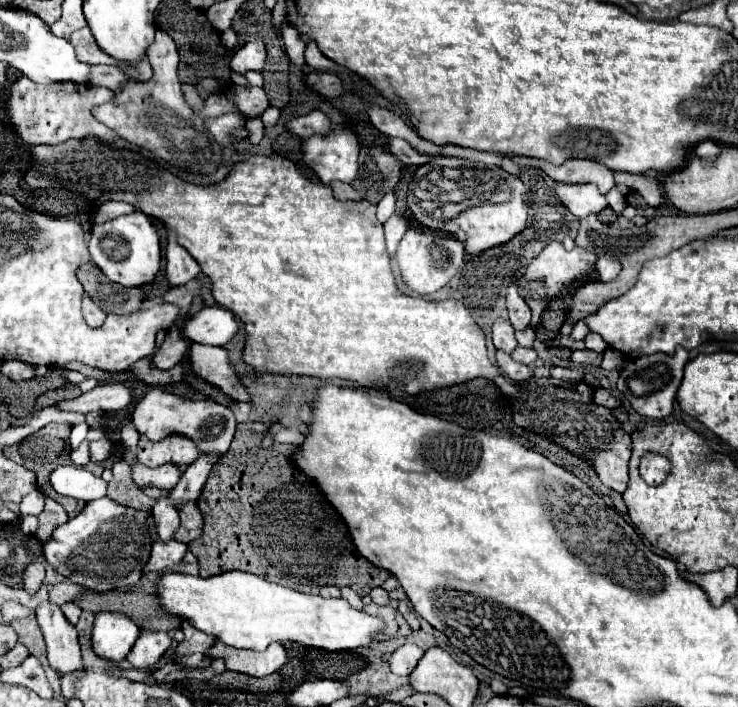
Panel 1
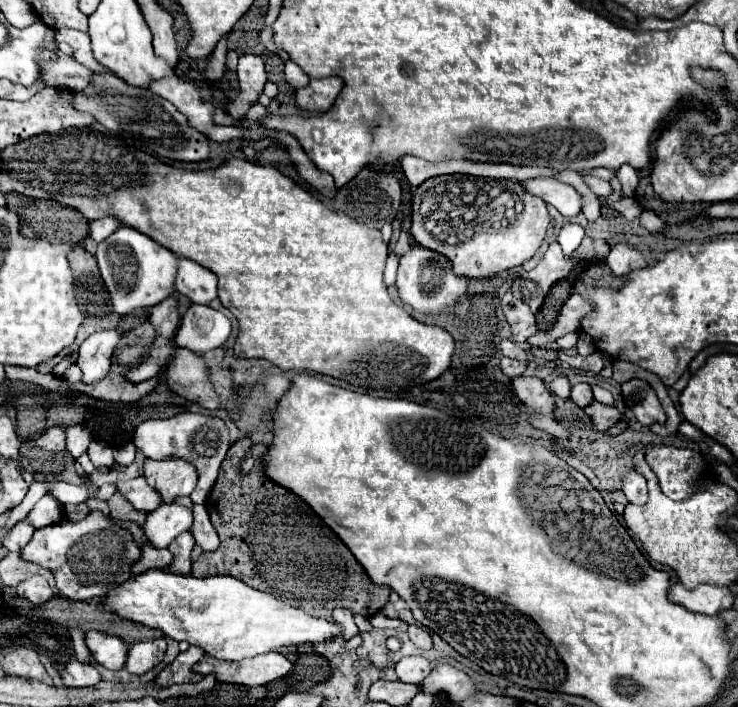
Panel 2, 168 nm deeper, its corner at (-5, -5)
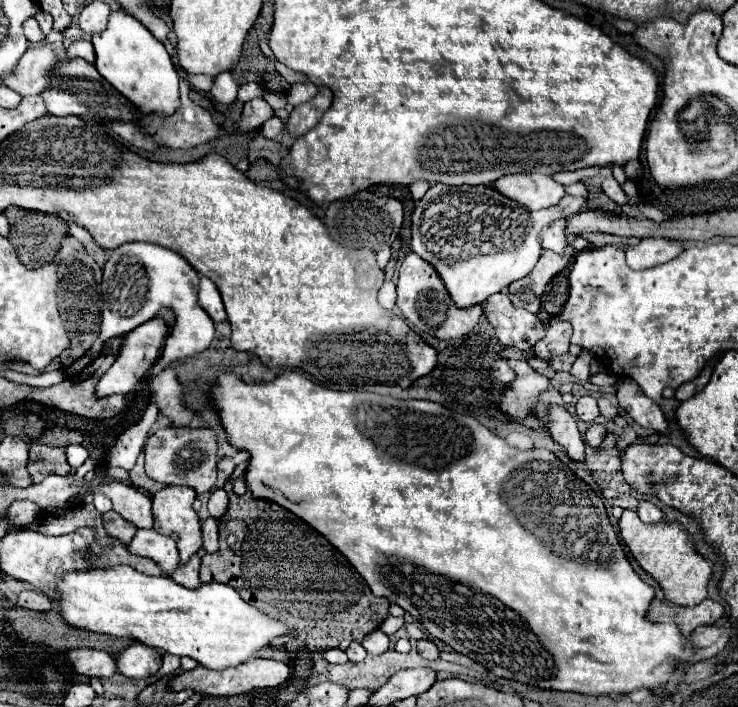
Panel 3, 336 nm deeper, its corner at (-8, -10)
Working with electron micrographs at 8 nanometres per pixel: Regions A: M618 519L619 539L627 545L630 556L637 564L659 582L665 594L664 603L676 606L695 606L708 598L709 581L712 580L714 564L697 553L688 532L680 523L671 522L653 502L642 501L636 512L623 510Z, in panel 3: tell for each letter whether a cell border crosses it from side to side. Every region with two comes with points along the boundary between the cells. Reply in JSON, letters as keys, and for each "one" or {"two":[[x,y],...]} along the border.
{"A":{"two":[[636,512],[645,523],[657,523],[664,519]]}}

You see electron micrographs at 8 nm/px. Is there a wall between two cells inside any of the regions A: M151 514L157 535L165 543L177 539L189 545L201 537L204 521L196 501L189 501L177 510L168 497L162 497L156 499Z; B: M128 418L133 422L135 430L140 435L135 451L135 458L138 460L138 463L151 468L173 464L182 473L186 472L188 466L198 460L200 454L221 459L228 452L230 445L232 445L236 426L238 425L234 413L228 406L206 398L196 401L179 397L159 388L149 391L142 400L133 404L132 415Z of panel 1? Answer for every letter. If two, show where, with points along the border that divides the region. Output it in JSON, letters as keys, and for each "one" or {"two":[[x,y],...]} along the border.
{"A":{"two":[[178,510],[179,524],[173,535],[174,538]]},"B":{"two":[[140,435],[152,441],[174,433],[184,435],[195,443],[200,453]]}}

